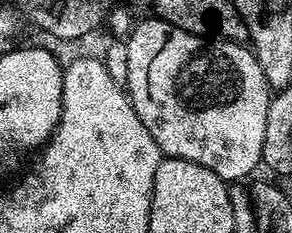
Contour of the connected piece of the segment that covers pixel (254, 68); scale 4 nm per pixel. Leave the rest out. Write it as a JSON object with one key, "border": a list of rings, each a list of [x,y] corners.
{"border":[[[160,17],[139,20],[132,26],[127,47],[127,83],[124,88],[135,107],[135,115],[151,131],[151,139],[165,157],[187,159],[215,171],[227,183],[237,183],[258,164],[262,164],[263,143],[267,135],[267,111],[271,90],[259,67],[259,59],[248,44],[232,39],[214,39],[209,35],[188,33]]]}

